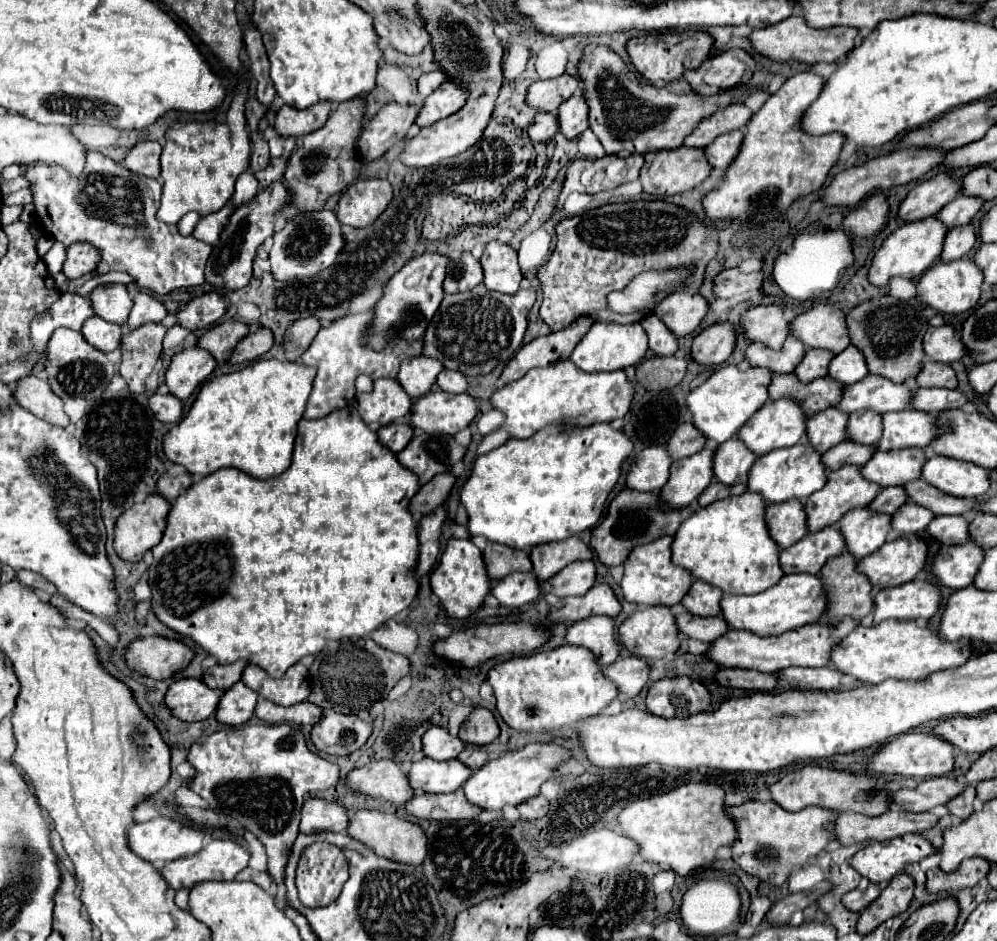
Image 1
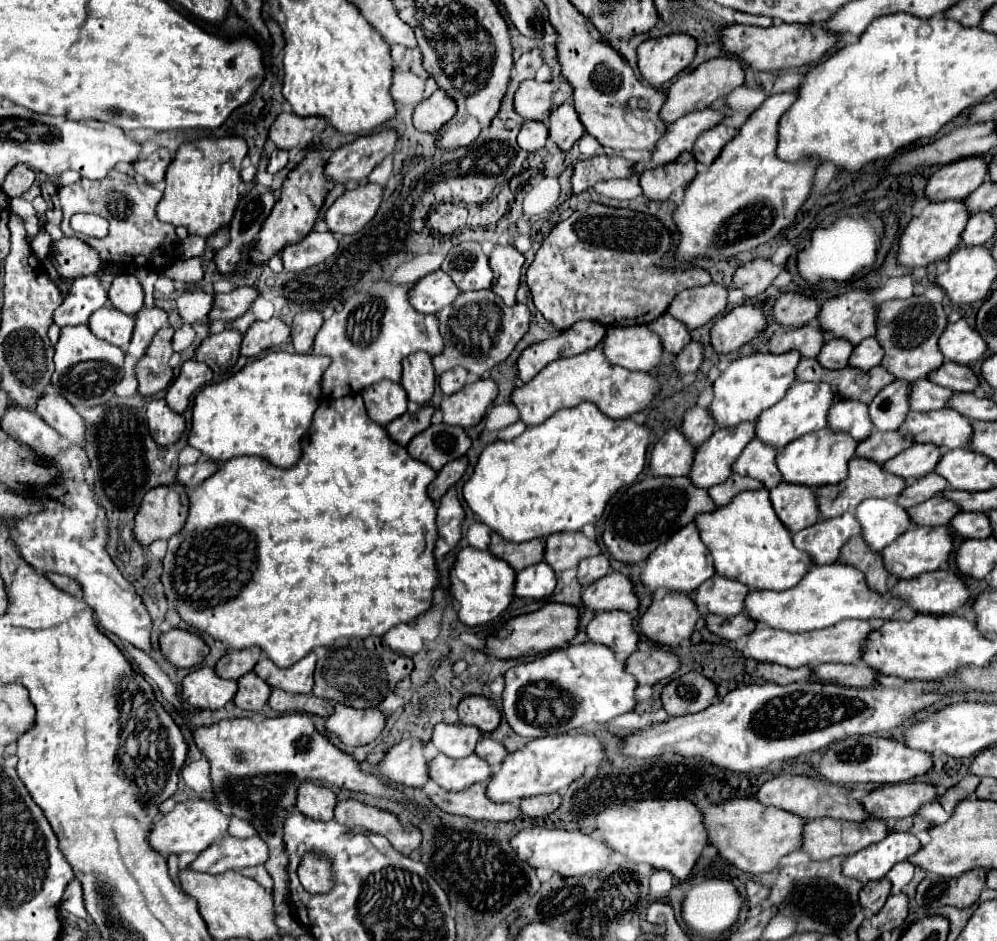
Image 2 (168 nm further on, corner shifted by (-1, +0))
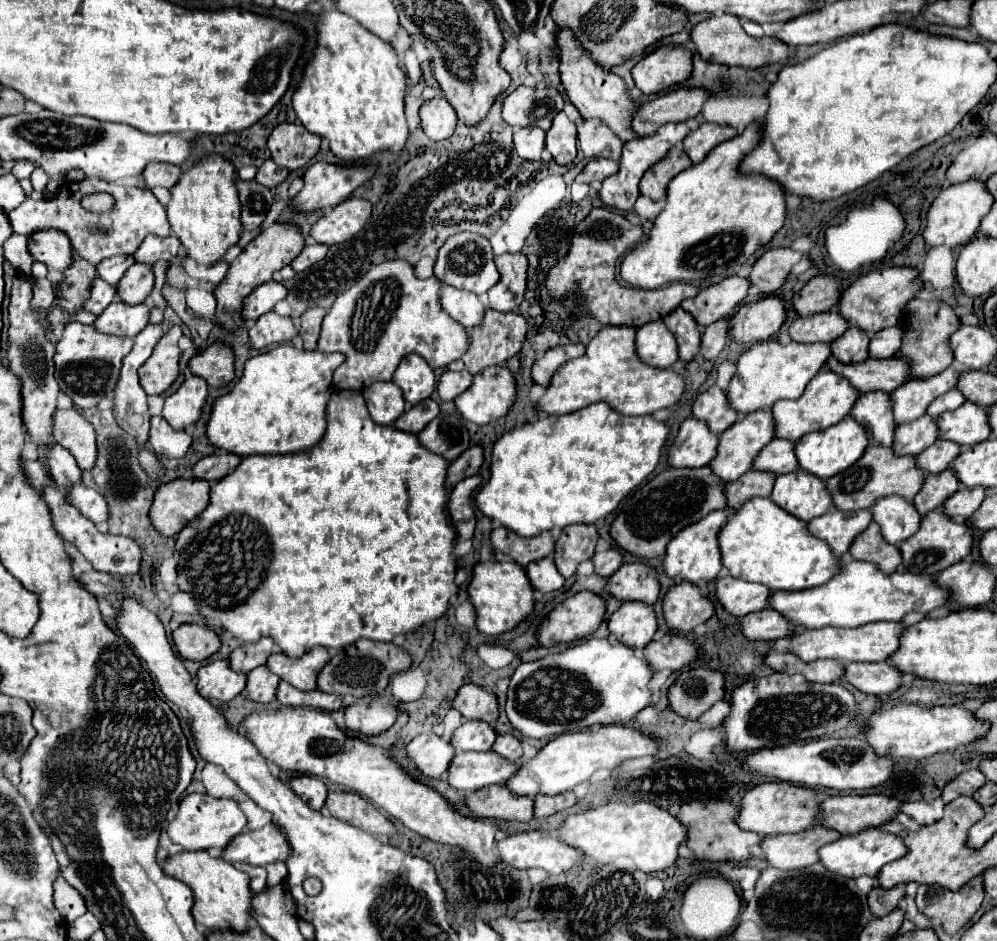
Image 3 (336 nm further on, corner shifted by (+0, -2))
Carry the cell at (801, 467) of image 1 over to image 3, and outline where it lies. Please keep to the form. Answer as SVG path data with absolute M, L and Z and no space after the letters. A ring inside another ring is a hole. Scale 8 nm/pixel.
M846 416L838 424L826 428L826 432L808 432L806 436L802 436L802 440L798 440L794 444L794 454L796 454L798 466L802 470L806 470L806 472L810 472L822 480L828 480L834 474L852 466L864 454L866 446L868 446L866 430L856 420Z

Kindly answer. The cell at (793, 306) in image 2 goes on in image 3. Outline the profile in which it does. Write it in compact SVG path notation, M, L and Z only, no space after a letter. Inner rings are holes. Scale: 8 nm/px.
M816 276L806 282L792 298L792 308L798 316L814 316L820 312L828 312L838 304L840 284L834 276Z

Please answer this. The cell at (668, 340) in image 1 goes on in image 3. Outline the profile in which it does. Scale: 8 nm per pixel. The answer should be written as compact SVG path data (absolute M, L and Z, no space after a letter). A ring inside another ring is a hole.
M676 308L674 312L670 312L670 316L662 318L662 322L670 332L674 332L680 360L686 360L686 362L692 360L698 354L698 344L700 344L700 332L696 330L694 318L682 308Z

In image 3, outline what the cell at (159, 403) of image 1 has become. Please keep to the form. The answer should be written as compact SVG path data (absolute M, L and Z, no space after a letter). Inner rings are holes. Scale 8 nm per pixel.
M152 416L148 446L152 452L166 458L182 458L192 444L192 436L186 430L172 428L164 416Z

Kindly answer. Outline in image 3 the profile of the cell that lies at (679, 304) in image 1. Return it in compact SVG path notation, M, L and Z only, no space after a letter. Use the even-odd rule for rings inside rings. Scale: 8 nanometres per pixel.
M730 276L720 284L704 288L702 292L698 292L698 296L684 300L680 306L686 308L686 312L692 314L698 324L708 326L720 318L732 316L740 300L748 294L748 288L748 278Z

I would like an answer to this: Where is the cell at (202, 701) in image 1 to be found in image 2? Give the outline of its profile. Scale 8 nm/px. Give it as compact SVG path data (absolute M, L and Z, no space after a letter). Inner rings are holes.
M201 666L183 678L181 698L195 708L219 710L237 692L235 680L225 680L215 674L213 668Z

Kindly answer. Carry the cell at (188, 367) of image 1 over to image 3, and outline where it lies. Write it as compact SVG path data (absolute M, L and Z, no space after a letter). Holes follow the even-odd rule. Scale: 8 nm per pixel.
M186 374L182 386L166 398L162 416L178 430L186 426L194 426L200 418L204 400L206 400L206 380L198 378L196 374Z

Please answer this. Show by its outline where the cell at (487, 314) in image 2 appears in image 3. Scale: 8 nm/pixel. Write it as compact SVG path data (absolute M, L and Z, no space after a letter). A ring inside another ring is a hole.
M488 308L488 312L484 314L482 324L466 328L466 332L468 332L470 348L464 352L462 358L450 362L446 366L446 370L466 370L470 374L478 374L486 366L498 366L498 364L506 362L508 358L512 358L514 354L518 354L518 350L522 348L522 340L528 332L528 322L522 314L516 314L516 312L504 314L504 312Z

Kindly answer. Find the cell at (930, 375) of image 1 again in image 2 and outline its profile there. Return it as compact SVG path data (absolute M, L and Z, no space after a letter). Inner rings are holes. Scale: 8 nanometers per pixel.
M949 360L941 368L931 372L929 380L955 392L975 392L975 388L979 386L979 378L973 374L969 366L961 366Z

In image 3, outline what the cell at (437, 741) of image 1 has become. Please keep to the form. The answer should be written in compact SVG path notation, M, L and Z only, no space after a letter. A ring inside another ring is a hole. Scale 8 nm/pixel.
M468 720L460 728L454 730L452 738L448 740L456 750L490 750L490 744L494 744L496 732L490 724L480 720Z

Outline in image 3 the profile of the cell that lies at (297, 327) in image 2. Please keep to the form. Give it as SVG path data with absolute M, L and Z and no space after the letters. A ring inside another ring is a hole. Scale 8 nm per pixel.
M310 308L300 316L300 336L304 340L304 350L316 350L324 314L326 312L322 308Z

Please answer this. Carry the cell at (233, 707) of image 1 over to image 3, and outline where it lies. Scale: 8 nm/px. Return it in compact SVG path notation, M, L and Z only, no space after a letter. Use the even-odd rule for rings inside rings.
M258 666L248 674L246 682L246 696L248 700L268 704L276 696L276 686L278 686L278 676L270 674L266 666Z

